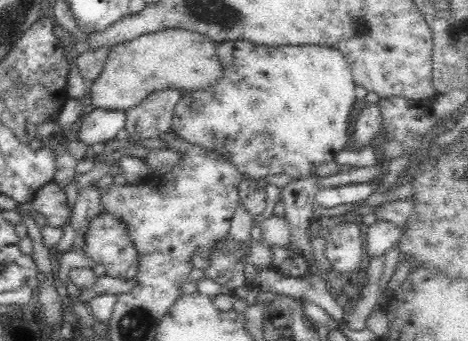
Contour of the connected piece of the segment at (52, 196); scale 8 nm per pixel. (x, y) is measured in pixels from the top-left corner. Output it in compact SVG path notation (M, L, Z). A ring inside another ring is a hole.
M52 181L42 186L30 200L33 210L47 218L48 228L72 225L72 208L69 207L63 187Z

